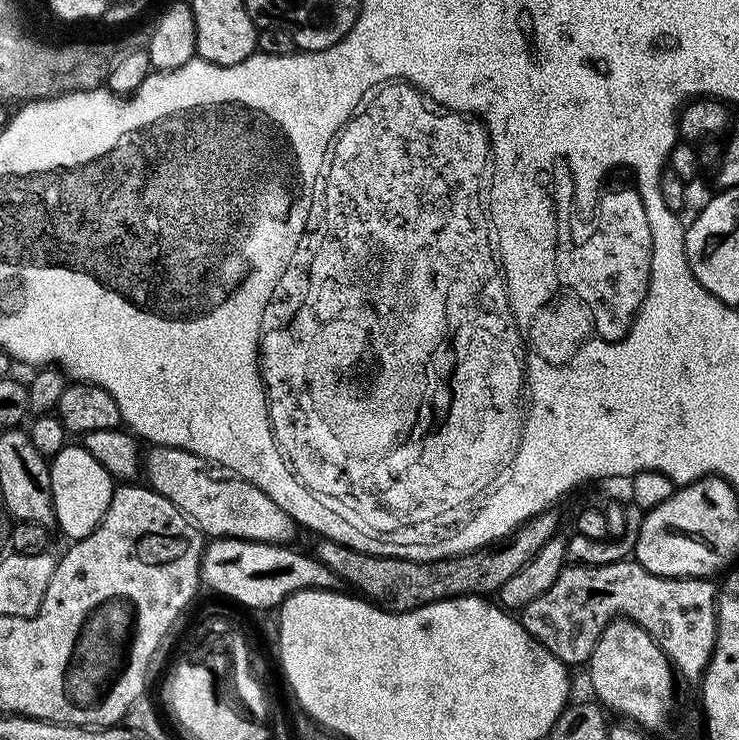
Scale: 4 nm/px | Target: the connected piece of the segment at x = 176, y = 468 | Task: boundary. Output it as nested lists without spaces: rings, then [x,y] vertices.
[[[152,446],[147,449],[142,460],[142,472],[146,479],[147,487],[153,488],[162,498],[174,502],[183,516],[187,516],[201,533],[208,538],[223,538],[226,540],[249,540],[250,542],[266,542],[267,544],[291,545],[292,540],[298,533],[298,526],[274,498],[269,498],[267,494],[262,494],[258,486],[240,479],[239,476],[231,474],[220,474],[224,476],[211,476],[204,472],[206,461],[202,456],[195,456],[181,448],[171,448],[170,446]]]

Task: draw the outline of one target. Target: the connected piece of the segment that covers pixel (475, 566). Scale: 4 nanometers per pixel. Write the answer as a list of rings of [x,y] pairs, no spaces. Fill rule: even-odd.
[[[545,510],[537,516],[531,516],[526,523],[515,528],[495,547],[479,548],[461,556],[452,556],[448,560],[420,560],[417,558],[408,560],[399,555],[380,556],[374,552],[363,552],[362,550],[354,550],[350,546],[342,546],[333,540],[321,539],[315,541],[314,555],[317,560],[324,563],[335,574],[337,581],[343,585],[344,583],[350,584],[354,587],[351,589],[354,589],[361,597],[380,606],[389,604],[397,612],[412,612],[427,604],[433,604],[439,600],[448,600],[451,596],[483,596],[488,598],[499,593],[500,588],[506,586],[506,582],[510,582],[510,578],[514,578],[514,574],[518,574],[518,570],[522,570],[522,566],[526,566],[526,562],[530,562],[530,558],[534,558],[534,554],[538,554],[538,550],[542,550],[542,546],[546,546],[546,542],[550,542],[550,538],[554,538],[560,531],[559,514],[556,513],[556,510]]]

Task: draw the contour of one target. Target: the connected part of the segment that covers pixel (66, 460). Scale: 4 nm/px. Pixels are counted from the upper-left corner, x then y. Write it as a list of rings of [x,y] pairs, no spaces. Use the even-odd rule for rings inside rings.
[[[69,446],[50,460],[50,486],[54,498],[56,528],[64,531],[69,541],[86,538],[102,522],[112,501],[114,477],[83,446]]]

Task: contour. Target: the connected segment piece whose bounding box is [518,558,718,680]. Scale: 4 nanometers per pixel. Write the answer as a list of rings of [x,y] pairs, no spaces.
[[[632,558],[593,568],[565,566],[562,574],[558,574],[558,582],[554,582],[554,586],[550,586],[550,590],[546,590],[546,594],[531,600],[519,613],[518,619],[542,647],[550,650],[550,654],[554,654],[563,664],[569,666],[583,665],[590,659],[600,633],[611,620],[620,617],[633,620],[635,624],[642,626],[656,639],[660,649],[668,655],[673,667],[679,673],[681,671],[686,677],[696,680],[703,675],[707,668],[713,646],[716,645],[717,591],[717,585],[711,579],[655,576],[652,572],[647,572]]]

